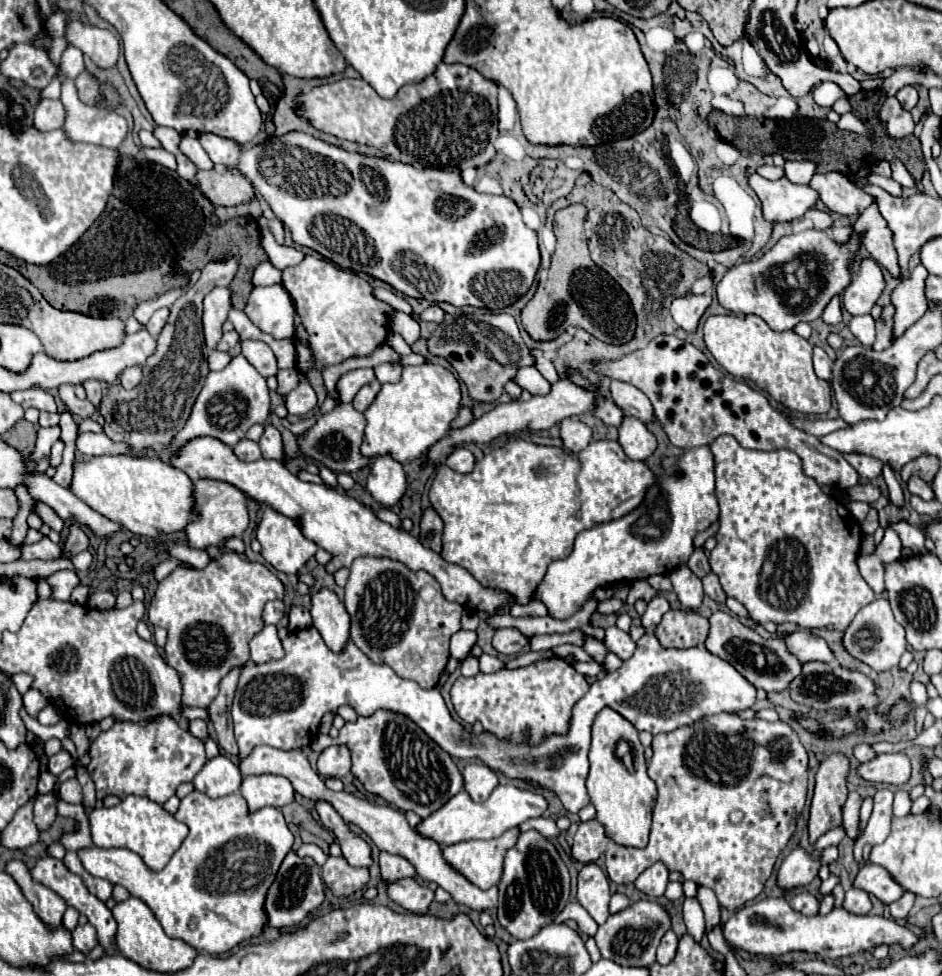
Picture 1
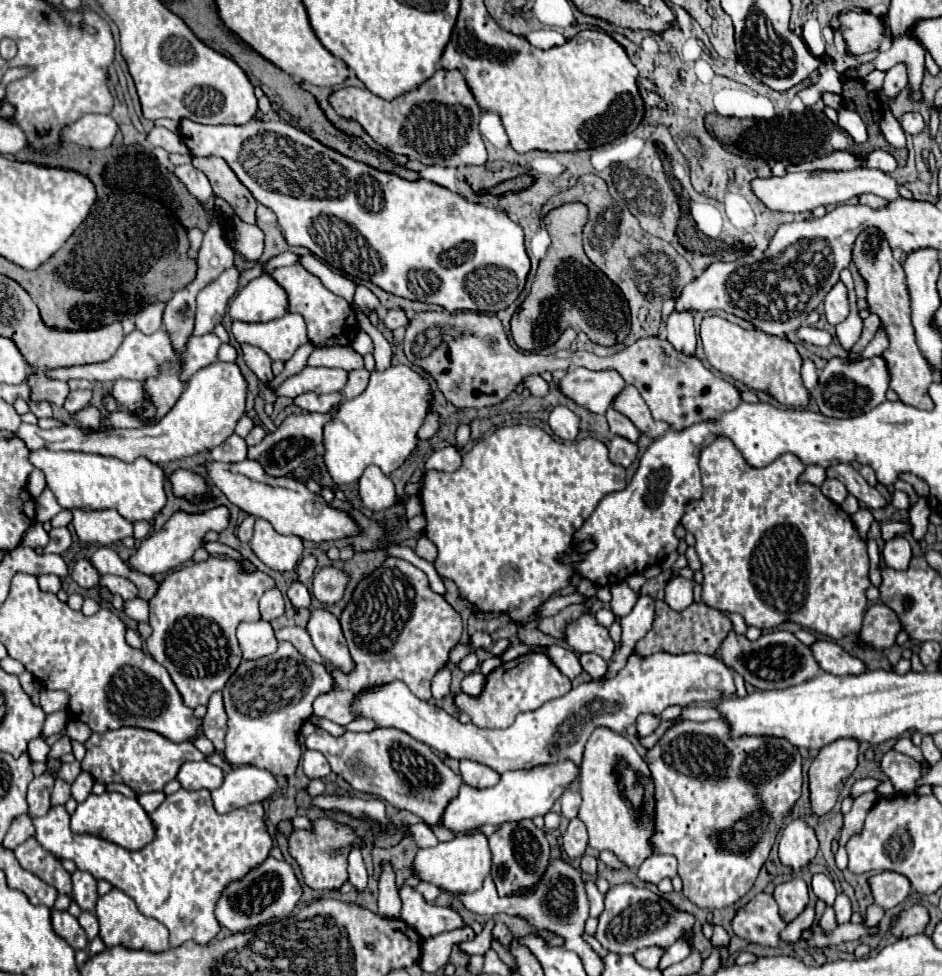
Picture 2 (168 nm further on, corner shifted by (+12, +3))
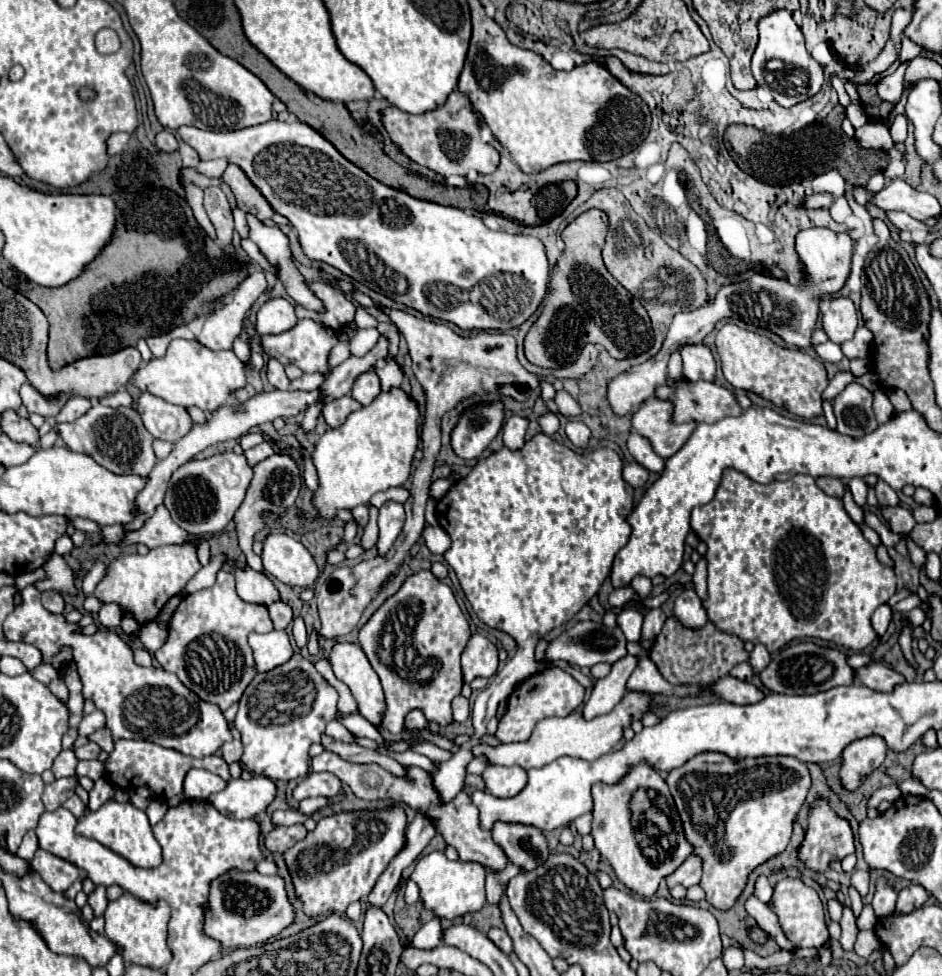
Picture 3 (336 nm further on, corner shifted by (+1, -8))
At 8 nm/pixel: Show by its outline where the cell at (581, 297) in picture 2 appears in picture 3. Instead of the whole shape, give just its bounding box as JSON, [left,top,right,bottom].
[525,210,653,368]

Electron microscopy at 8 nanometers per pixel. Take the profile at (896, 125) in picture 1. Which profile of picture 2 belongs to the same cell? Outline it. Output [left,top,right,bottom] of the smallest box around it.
[900,113,926,135]

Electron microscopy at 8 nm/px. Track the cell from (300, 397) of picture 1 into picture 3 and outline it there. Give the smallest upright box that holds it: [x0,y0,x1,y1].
[323,396,361,428]

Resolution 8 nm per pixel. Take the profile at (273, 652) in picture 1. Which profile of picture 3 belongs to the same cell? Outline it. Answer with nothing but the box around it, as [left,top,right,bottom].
[249,630,293,672]

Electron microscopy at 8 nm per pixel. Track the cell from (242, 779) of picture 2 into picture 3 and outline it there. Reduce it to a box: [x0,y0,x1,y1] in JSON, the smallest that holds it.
[209,776,275,818]

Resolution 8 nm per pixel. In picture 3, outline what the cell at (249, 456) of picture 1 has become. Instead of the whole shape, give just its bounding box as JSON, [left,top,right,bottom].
[165,452,253,534]

